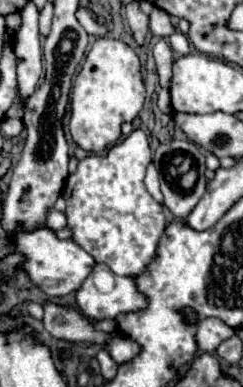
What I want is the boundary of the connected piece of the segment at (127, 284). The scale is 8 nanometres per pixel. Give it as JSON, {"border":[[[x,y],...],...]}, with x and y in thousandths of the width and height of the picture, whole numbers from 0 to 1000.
{"border":[[[473,711],[473,742],[449,757],[399,752],[383,721],[366,716],[317,752],[317,793],[366,824],[407,829],[407,824],[473,824],[498,809],[588,804],[605,793],[605,773],[564,747],[547,716]]]}

